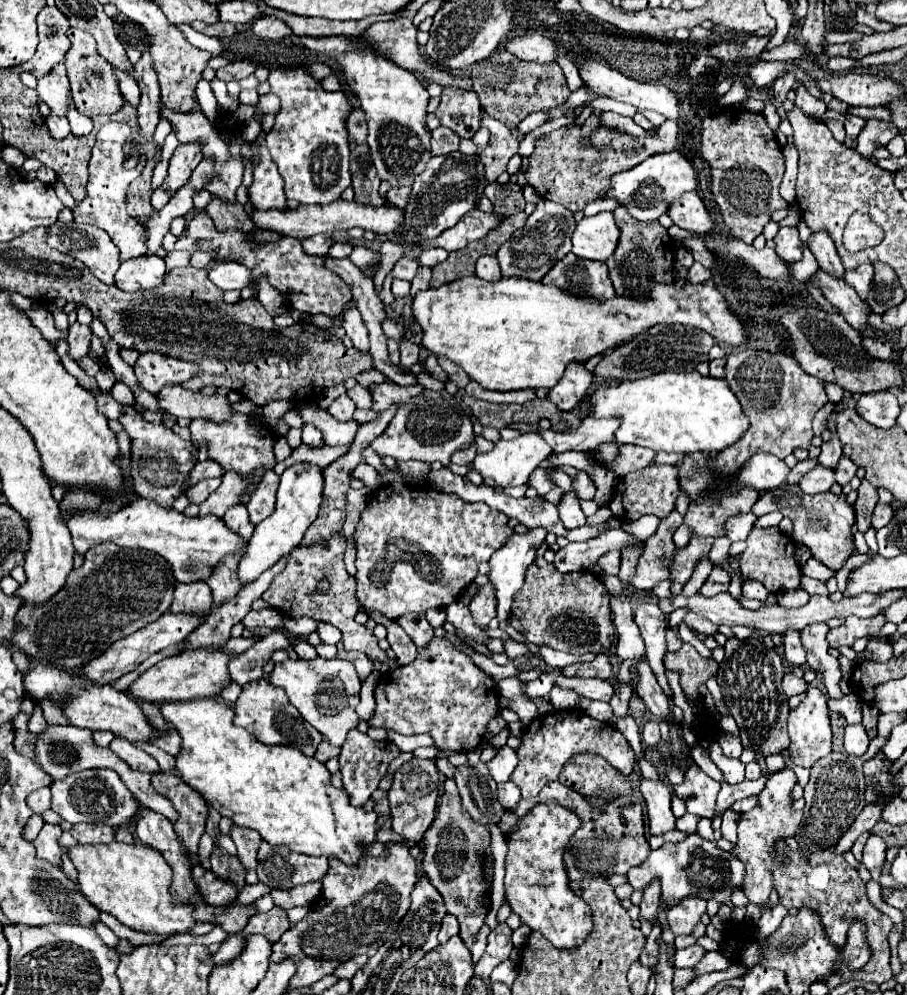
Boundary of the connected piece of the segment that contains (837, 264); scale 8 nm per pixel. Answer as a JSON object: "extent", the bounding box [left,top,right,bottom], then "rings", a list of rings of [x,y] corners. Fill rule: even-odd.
{"extent":[807,230,845,278],"rings":[[[823,230],[813,232],[807,240],[807,246],[813,252],[813,256],[815,256],[821,270],[825,270],[827,274],[831,274],[835,278],[843,278],[845,268],[843,268],[841,258],[835,250],[835,242],[831,240],[831,236],[827,232],[823,232]]]}

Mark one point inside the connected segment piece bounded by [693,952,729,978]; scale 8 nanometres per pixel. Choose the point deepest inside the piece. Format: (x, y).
(712, 961)

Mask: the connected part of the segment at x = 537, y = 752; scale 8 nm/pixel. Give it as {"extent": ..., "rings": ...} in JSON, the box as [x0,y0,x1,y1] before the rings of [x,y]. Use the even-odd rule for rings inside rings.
{"extent":[511,710,635,798],"rings":[[[563,710],[549,712],[545,716],[537,716],[523,732],[523,742],[515,750],[519,756],[519,764],[511,774],[511,780],[521,788],[523,798],[533,798],[541,792],[547,782],[557,780],[565,762],[577,752],[591,750],[603,756],[615,770],[623,776],[629,776],[635,766],[635,752],[621,732],[617,732],[611,724],[599,722],[591,716],[585,716],[581,710]],[[581,736],[581,738],[579,738]]]}

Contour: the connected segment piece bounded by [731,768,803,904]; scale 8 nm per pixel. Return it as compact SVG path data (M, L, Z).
M781 770L773 776L769 776L763 792L759 794L759 802L753 810L743 812L739 816L739 826L737 826L737 834L739 834L739 842L735 844L735 848L731 850L731 856L735 856L739 862L743 862L745 866L745 878L743 878L743 894L753 902L753 904L765 904L769 902L769 894L773 892L771 886L771 856L769 856L769 848L785 836L793 836L795 830L801 824L803 812L801 810L793 810L793 798L791 798L791 790L795 786L797 778L793 770Z

